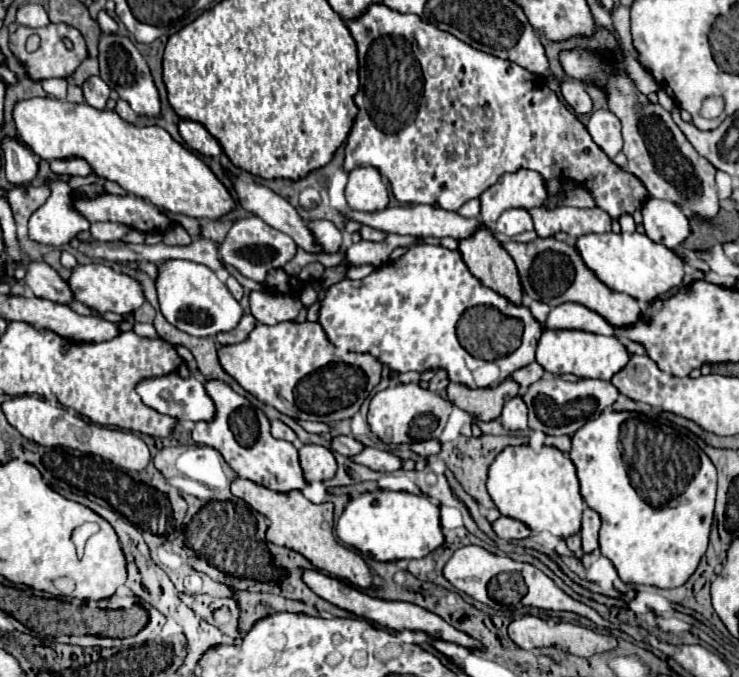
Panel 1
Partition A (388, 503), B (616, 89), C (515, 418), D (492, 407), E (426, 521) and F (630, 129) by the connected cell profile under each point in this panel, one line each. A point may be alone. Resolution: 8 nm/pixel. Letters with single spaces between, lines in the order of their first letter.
A E
B F
C
D

